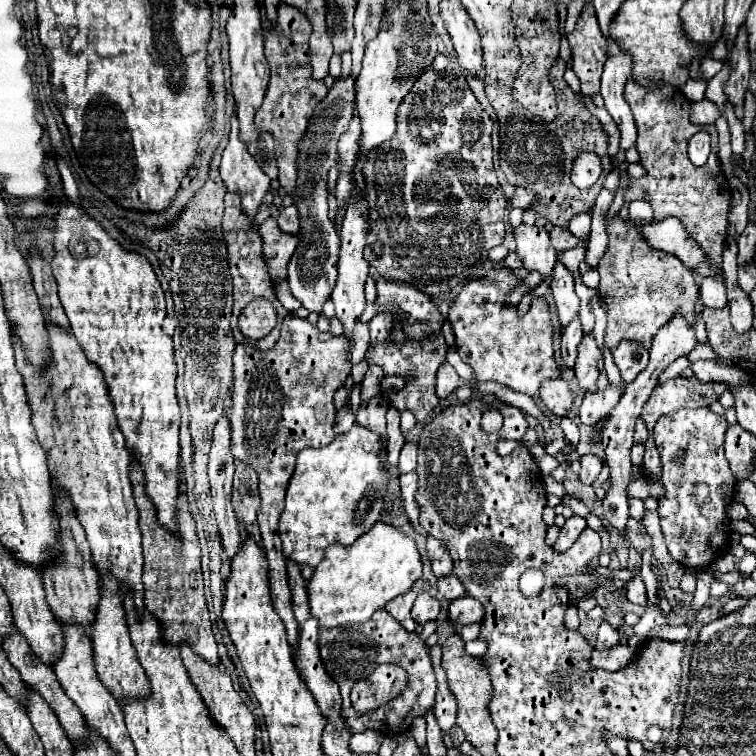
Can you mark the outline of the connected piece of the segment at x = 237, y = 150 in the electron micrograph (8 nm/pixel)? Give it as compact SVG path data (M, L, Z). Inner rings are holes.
M232 117L230 141L222 153L220 175L226 185L226 191L240 195L242 211L252 221L252 229L256 229L258 225L254 225L254 217L264 201L266 191L270 189L270 179L262 173L262 169L256 165L256 159L248 153L246 145L240 141L236 117Z

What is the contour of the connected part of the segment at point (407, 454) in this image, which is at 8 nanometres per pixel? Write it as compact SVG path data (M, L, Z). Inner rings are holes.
M406 443L400 453L400 473L408 473L416 467L416 445Z

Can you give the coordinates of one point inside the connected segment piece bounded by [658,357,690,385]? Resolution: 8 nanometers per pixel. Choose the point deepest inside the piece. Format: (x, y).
(679, 365)

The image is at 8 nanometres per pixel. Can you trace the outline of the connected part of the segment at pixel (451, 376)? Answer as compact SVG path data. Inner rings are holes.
M448 363L446 365L440 365L438 377L436 377L436 393L438 393L438 399L446 399L450 393L456 391L458 385L460 385L460 377L456 375L456 371Z

